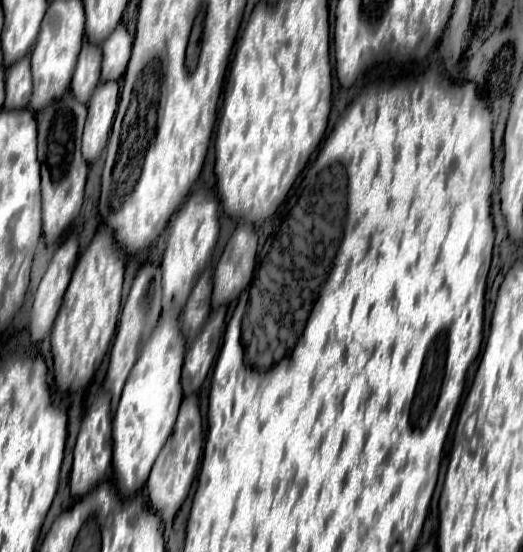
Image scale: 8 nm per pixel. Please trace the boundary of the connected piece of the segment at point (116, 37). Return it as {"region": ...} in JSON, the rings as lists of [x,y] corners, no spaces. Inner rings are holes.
{"region":[[[120,24],[110,38],[102,44],[102,82],[106,80],[120,80],[126,72],[126,64],[130,62],[132,52],[132,38],[126,28]]]}

